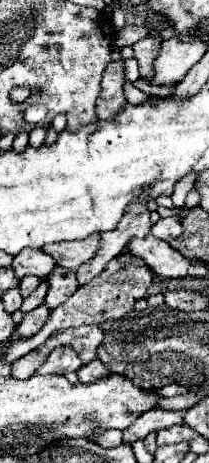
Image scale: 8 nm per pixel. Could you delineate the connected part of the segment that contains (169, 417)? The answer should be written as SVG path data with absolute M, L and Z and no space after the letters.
M149 409L145 411L129 429L123 431L123 441L133 443L137 439L145 439L153 431L169 429L173 425L183 425L185 411L163 411L163 409Z

